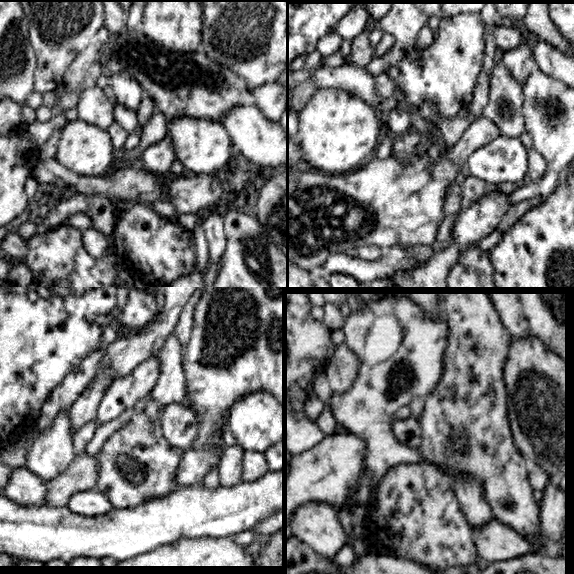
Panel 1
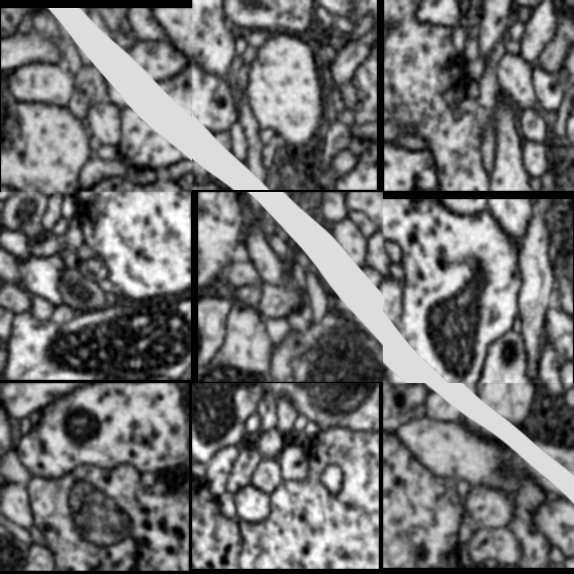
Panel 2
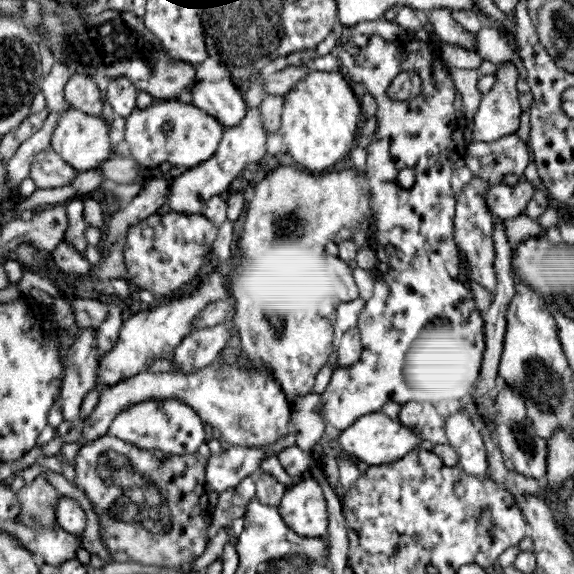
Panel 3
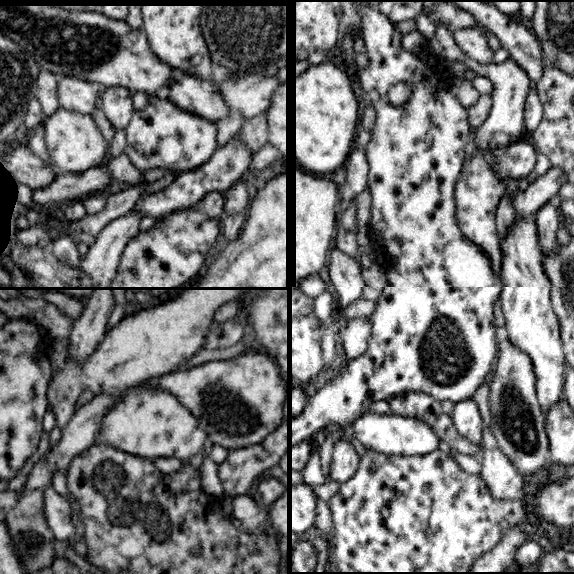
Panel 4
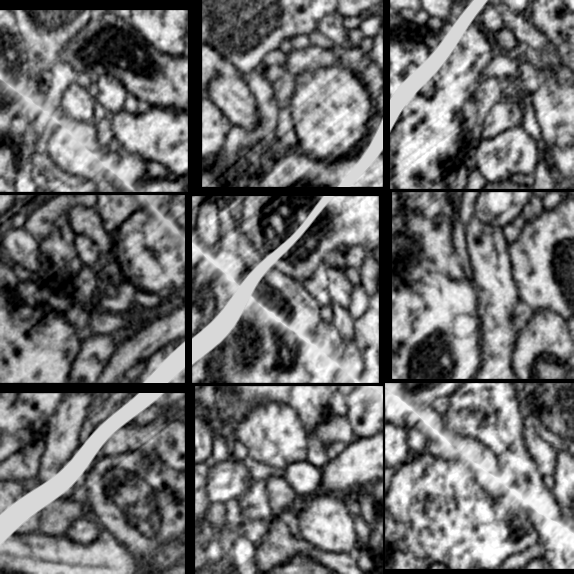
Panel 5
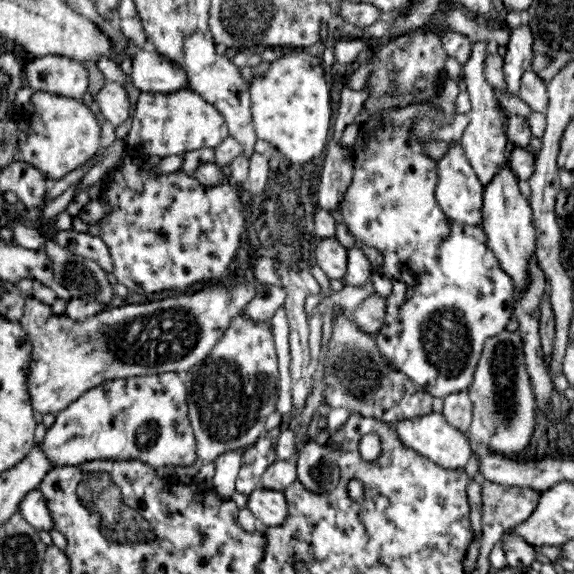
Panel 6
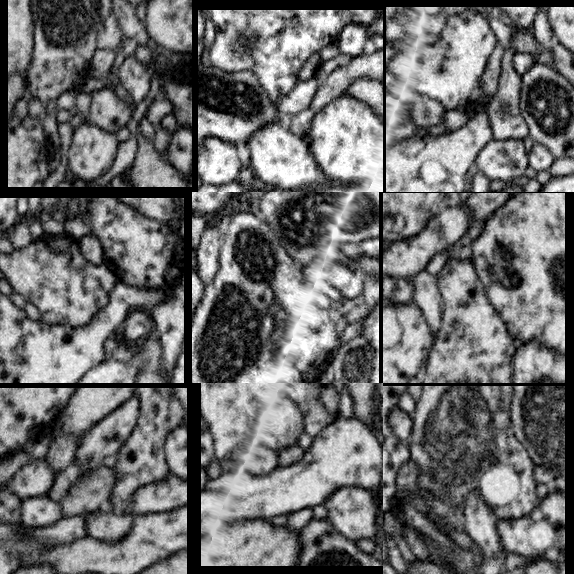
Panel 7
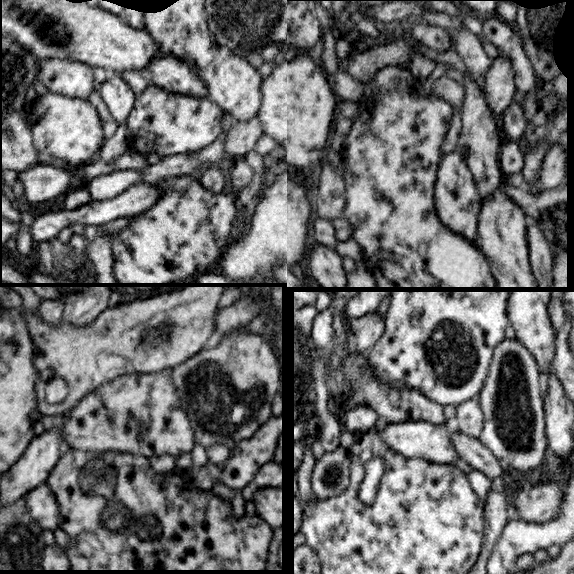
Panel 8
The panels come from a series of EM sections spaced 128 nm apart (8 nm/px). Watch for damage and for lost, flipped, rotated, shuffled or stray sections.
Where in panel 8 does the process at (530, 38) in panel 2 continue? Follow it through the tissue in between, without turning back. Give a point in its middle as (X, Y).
(499, 88)

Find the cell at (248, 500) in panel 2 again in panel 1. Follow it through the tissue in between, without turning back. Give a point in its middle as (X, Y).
(317, 524)

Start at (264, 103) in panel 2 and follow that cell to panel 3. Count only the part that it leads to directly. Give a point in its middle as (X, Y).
(319, 118)

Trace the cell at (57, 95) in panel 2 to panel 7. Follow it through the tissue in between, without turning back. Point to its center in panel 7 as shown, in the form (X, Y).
(107, 111)

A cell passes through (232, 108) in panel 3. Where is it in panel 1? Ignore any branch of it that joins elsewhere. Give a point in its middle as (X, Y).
(264, 142)

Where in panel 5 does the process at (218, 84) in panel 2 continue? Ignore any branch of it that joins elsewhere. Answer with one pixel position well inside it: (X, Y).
(180, 140)

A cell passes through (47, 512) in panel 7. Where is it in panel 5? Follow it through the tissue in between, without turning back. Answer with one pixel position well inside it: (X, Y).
(4, 500)

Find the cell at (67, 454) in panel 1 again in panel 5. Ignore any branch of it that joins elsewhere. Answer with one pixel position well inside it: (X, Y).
(63, 429)

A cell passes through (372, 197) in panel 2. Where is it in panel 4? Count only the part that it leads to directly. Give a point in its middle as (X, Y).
(433, 328)

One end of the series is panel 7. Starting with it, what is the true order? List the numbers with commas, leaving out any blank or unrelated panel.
7, 1, 5, 3, 4, 8, 6, 2

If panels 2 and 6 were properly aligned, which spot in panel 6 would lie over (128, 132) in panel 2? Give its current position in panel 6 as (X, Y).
(137, 115)

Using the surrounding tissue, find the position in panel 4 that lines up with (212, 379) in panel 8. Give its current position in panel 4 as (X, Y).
(218, 385)

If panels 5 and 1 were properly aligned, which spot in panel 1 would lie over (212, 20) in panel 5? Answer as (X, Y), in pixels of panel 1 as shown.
(213, 37)

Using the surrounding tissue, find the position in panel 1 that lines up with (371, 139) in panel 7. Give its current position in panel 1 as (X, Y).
(366, 129)

